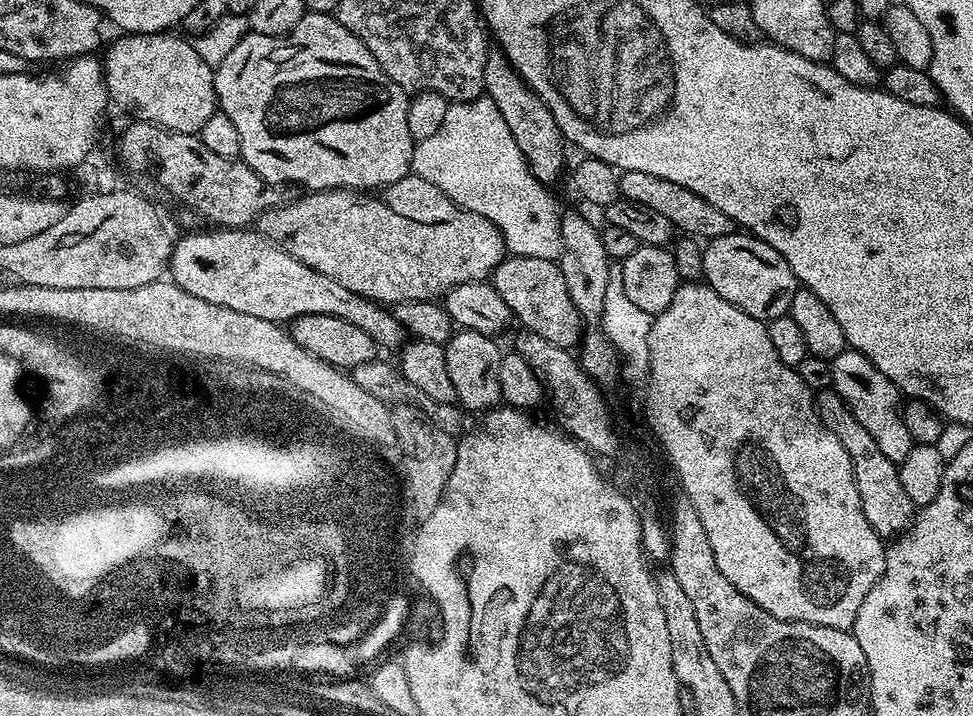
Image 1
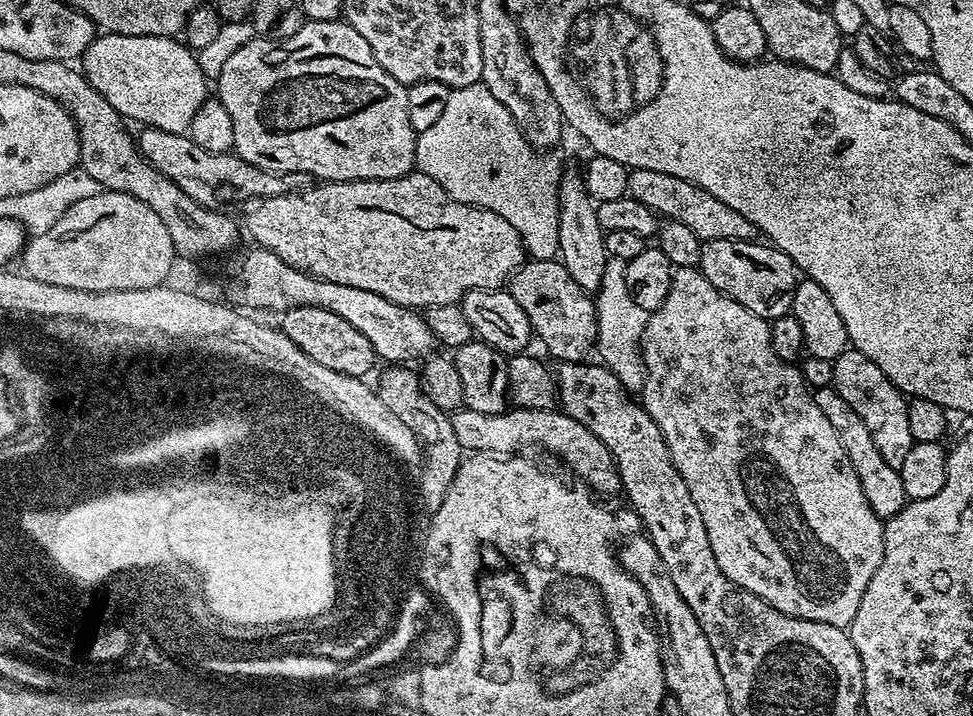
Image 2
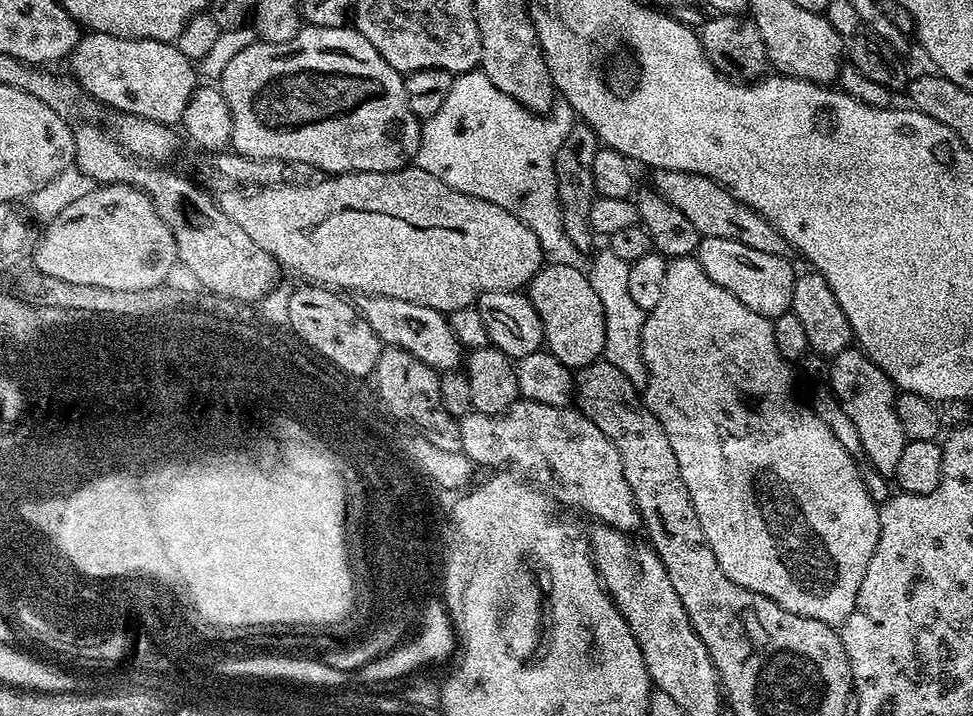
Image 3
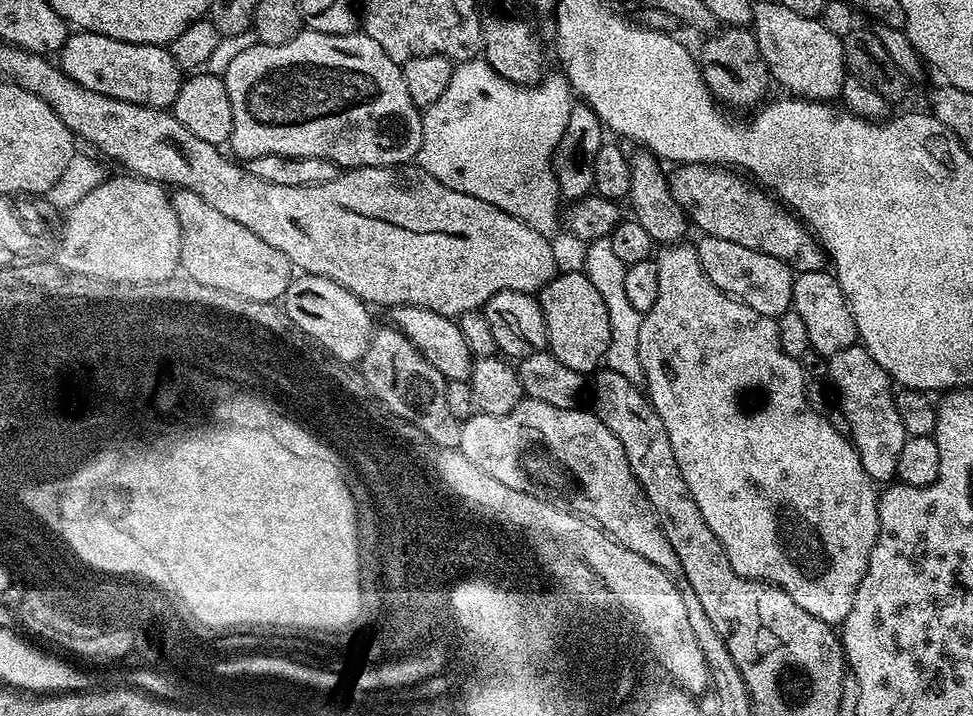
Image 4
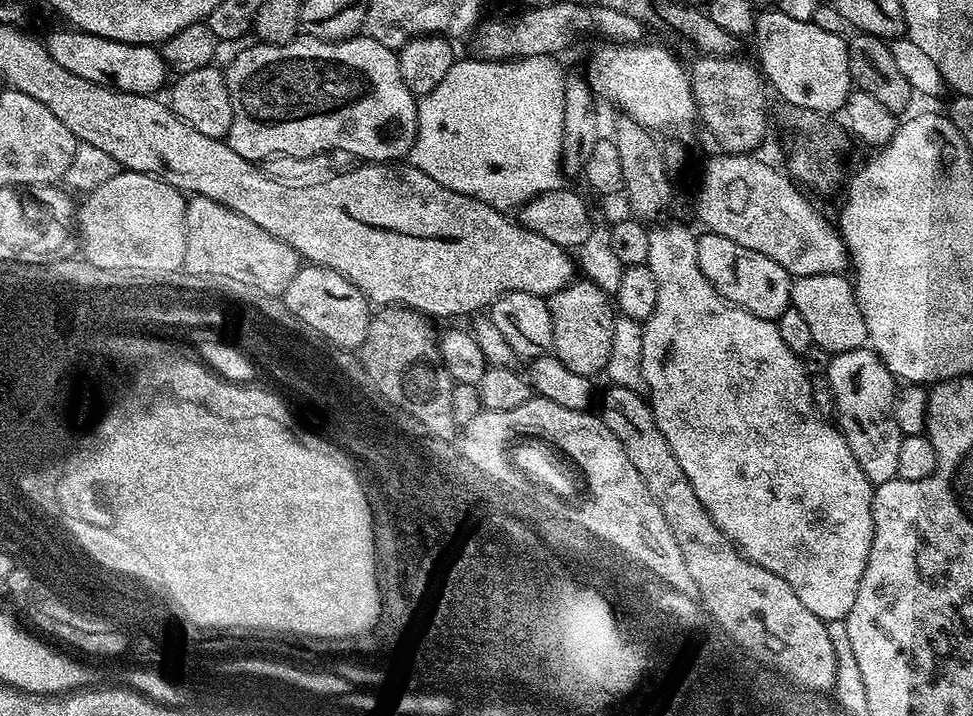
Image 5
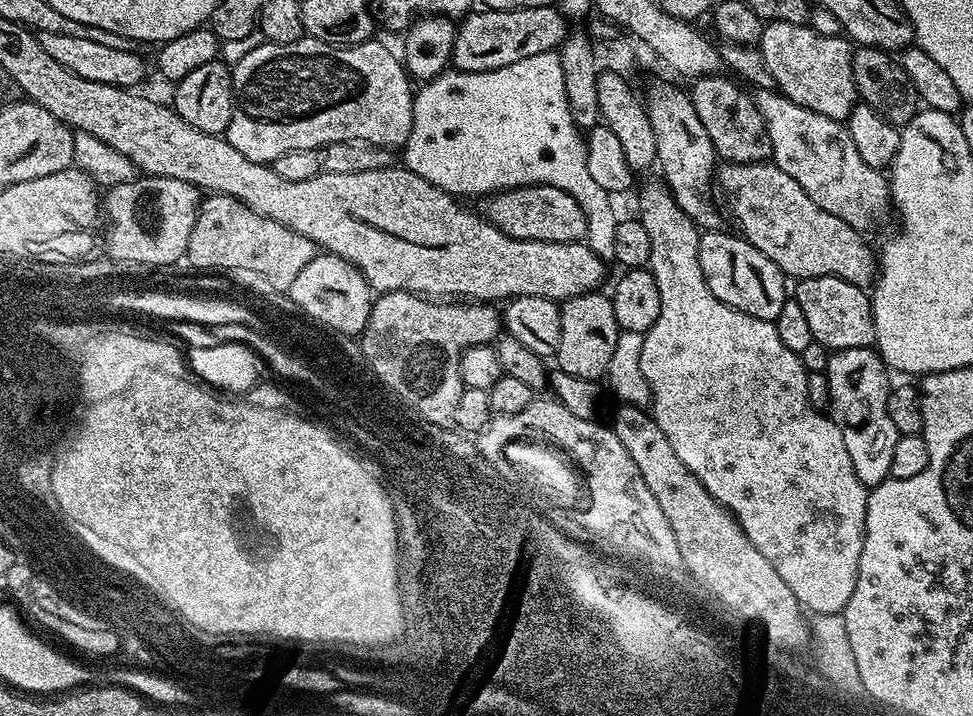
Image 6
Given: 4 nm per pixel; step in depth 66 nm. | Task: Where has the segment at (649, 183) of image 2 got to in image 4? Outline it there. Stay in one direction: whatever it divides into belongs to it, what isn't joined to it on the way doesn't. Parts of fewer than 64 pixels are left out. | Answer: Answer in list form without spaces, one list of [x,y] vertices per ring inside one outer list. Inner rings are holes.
[[[677,164],[668,172],[670,194],[678,206],[682,206],[689,221],[701,228],[704,236],[726,238],[726,242],[738,242],[738,246],[750,246],[750,250],[758,250],[762,254],[770,254],[787,264],[793,273],[819,272],[825,267],[826,257],[819,240],[804,221],[792,215],[775,195],[769,194],[761,185],[753,182],[747,175],[733,170],[728,166],[713,166],[711,164]]]

